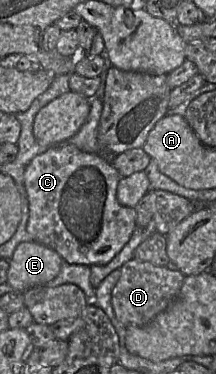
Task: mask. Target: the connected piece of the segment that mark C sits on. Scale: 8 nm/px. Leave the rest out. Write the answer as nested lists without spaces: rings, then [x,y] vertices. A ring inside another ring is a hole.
[[[67,141],[50,147],[44,153],[33,158],[25,169],[24,187],[29,204],[27,232],[31,235],[33,241],[55,250],[69,264],[106,265],[127,244],[137,227],[135,208],[123,206],[117,200],[117,187],[121,178],[117,169],[98,154],[81,151]]]

